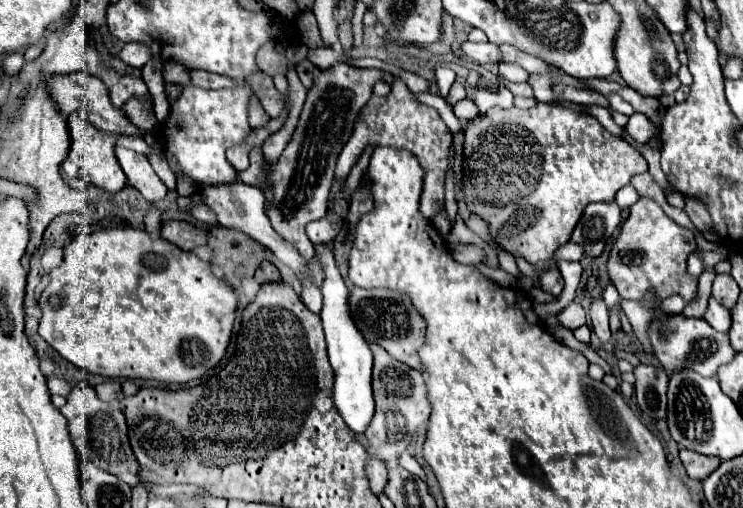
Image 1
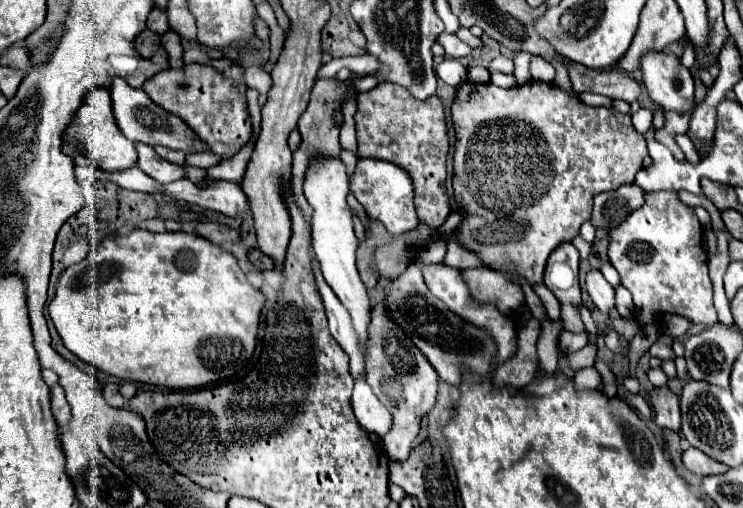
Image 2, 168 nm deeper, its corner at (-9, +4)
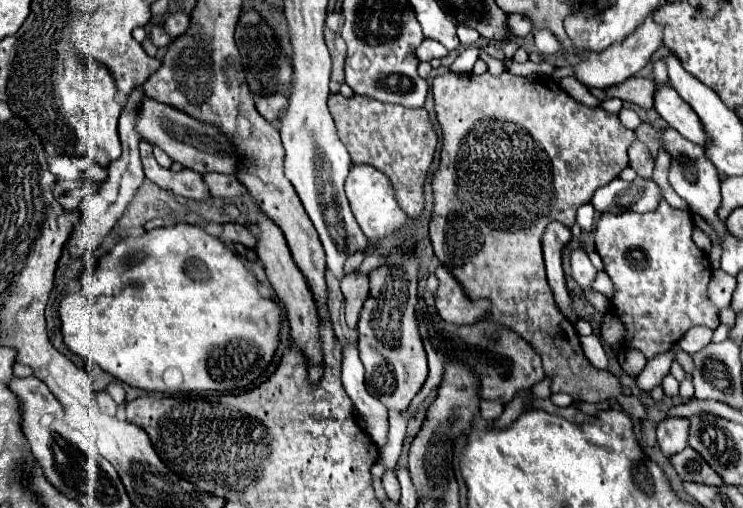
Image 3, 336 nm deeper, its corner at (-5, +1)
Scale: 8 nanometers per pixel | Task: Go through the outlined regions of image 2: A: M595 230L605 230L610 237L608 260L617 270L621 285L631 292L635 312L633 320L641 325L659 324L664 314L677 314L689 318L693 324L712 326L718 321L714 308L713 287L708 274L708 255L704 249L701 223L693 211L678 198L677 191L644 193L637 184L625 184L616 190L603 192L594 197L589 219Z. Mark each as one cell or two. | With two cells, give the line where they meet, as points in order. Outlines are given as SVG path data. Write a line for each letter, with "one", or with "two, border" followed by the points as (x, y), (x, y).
A: two, border (644, 193), (643, 203), (608, 233)

